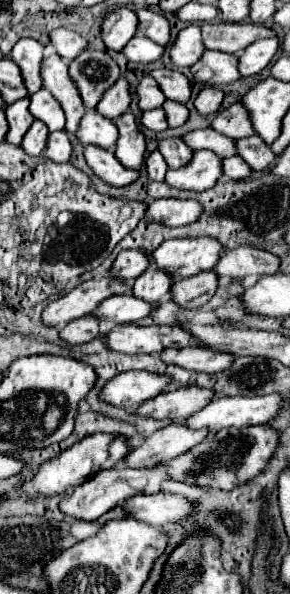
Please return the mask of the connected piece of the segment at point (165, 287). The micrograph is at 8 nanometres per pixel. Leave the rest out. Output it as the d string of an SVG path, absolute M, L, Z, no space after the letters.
M148 267L136 281L132 293L148 303L156 303L162 295L170 291L174 283L174 277L168 271L162 271L158 267Z

